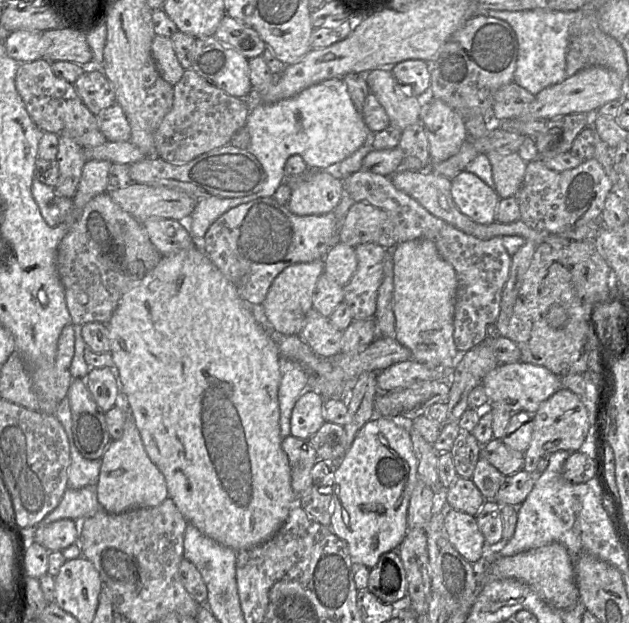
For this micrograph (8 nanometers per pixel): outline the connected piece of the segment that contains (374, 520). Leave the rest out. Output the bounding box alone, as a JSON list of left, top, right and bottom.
[327,416,417,569]

